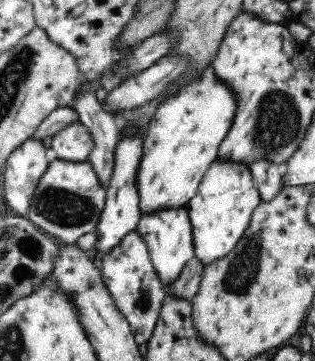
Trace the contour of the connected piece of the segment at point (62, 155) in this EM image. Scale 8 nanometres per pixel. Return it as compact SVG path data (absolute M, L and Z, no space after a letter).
M80 122L67 125L51 139L53 157L75 162L87 162L95 142L89 130Z

